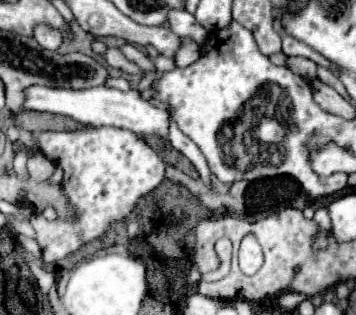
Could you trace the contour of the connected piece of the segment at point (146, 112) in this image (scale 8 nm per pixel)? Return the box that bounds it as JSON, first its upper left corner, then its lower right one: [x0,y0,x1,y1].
[26,86,170,136]

